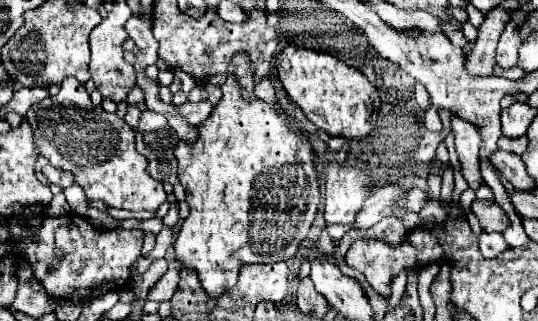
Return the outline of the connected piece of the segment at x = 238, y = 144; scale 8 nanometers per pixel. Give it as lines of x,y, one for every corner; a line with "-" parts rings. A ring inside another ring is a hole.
228,75
226,83
222,85
222,99
220,103
212,109
210,117
206,121
202,121
198,125
198,137
194,143
188,143
188,141
178,141
176,149
174,149
174,155
178,159
178,179
182,183
182,187
186,189
186,203
190,207
190,215
184,219
182,223
182,229
176,237
176,243
174,243
174,251
176,251
176,259
182,261
186,267
192,267
196,269
198,277
200,277
200,283
204,287
206,293
210,295
222,295
226,289
232,289
236,279
238,279
238,273
240,273
240,267
242,265
248,265
248,263
274,263
274,261
288,261
302,239
306,239
312,223
314,223
314,217
316,217
316,211
318,211
318,205
320,205
320,181
318,181
318,173
316,173
316,167
314,167
314,157
316,157
316,151
310,143
310,133
306,129
302,129
298,125
298,119
290,117
286,113
286,109
276,103
276,105
270,105
262,99
258,99
256,95
252,95
250,101
246,101
242,97
242,85
238,83
236,75

